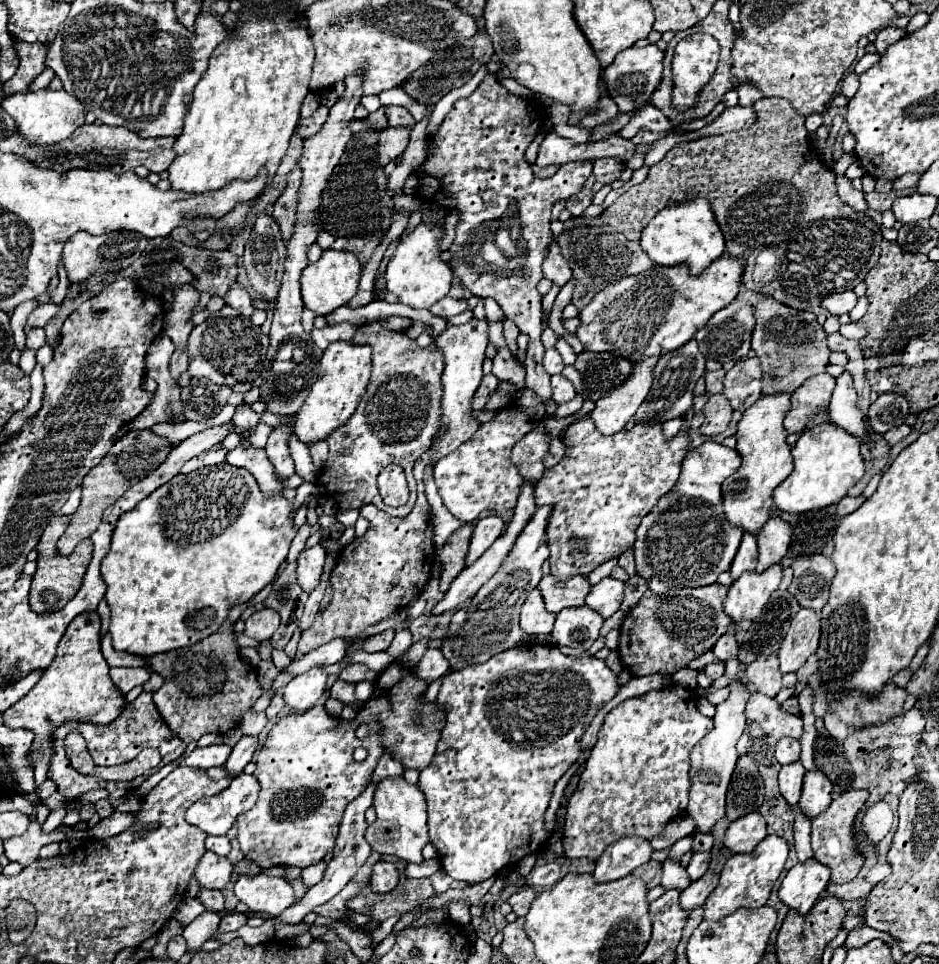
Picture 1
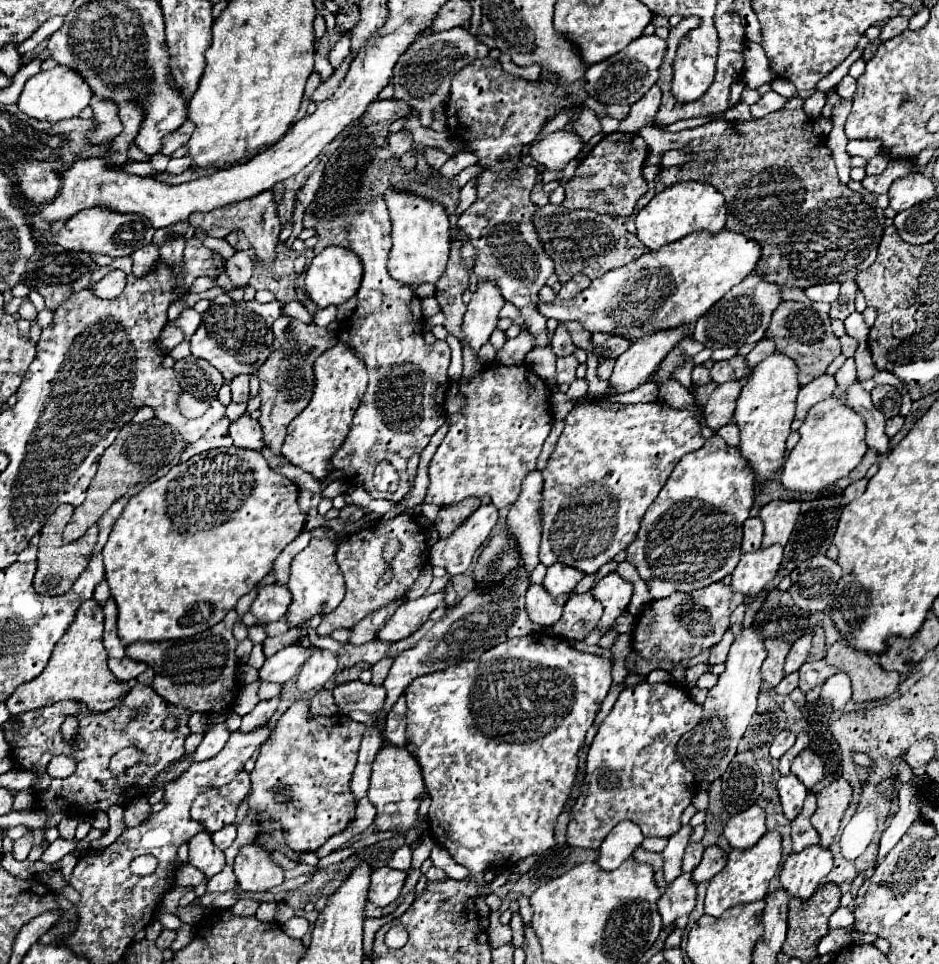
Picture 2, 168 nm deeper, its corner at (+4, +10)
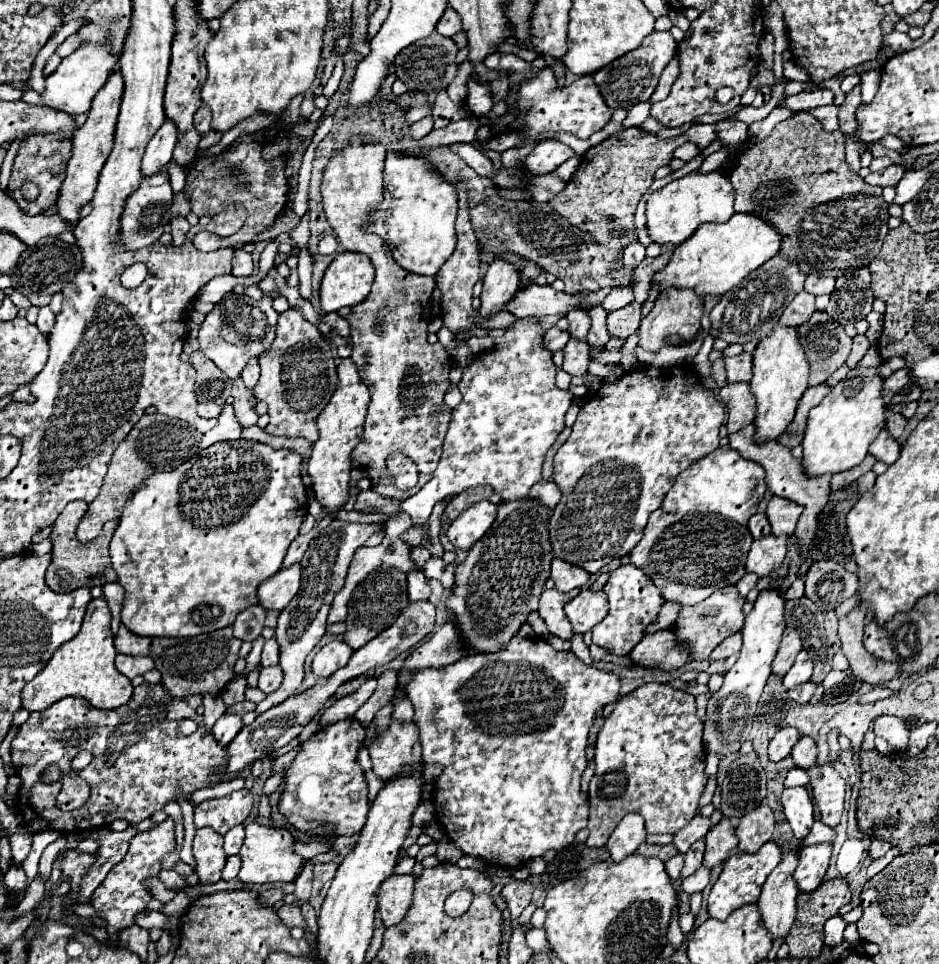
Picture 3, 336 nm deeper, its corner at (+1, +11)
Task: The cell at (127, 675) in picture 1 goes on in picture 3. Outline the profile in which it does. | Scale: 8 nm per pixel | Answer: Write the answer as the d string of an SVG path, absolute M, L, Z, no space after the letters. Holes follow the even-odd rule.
M119 653L117 659L115 659L115 665L125 677L133 679L137 675L145 675L147 671L151 671L153 669L153 659L149 659L149 657L131 657L131 655L121 655Z

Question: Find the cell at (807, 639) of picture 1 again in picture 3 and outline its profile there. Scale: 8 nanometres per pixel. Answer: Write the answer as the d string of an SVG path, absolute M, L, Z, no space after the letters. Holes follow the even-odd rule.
M801 651L799 657L797 657L797 661L795 661L795 665L785 675L783 685L787 689L793 689L793 687L809 681L811 679L811 673L813 673L813 661L811 661L811 657L809 657L807 651Z

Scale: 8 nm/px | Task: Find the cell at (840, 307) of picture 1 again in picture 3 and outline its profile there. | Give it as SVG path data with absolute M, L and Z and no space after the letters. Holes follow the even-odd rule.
M809 273L805 279L805 291L813 293L813 295L825 295L825 293L829 295L829 293L833 293L833 287L835 287L833 277L819 277L819 275Z

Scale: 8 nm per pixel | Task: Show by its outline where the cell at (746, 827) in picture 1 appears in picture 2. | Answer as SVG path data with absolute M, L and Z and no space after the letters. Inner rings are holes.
M750 806L748 810L732 816L724 826L724 836L732 848L750 848L766 834L766 812L760 806Z

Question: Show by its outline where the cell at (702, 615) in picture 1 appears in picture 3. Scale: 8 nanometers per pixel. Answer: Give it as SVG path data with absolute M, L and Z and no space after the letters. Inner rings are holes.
M727 587L727 589L719 589L715 591L709 599L701 601L699 605L693 605L693 607L683 607L677 621L675 621L675 637L679 641L685 641L689 643L689 649L691 649L691 657L695 661L705 661L711 651L727 637L731 637L733 633L741 631L743 629L743 619L745 619L745 613L743 613L743 603L745 599L739 595L739 591L735 587Z

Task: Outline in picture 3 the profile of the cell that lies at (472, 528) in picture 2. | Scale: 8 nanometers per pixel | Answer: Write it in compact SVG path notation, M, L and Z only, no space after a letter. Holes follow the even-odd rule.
M479 501L467 507L449 527L449 541L455 549L469 551L477 539L491 527L497 515L497 505L491 501Z

